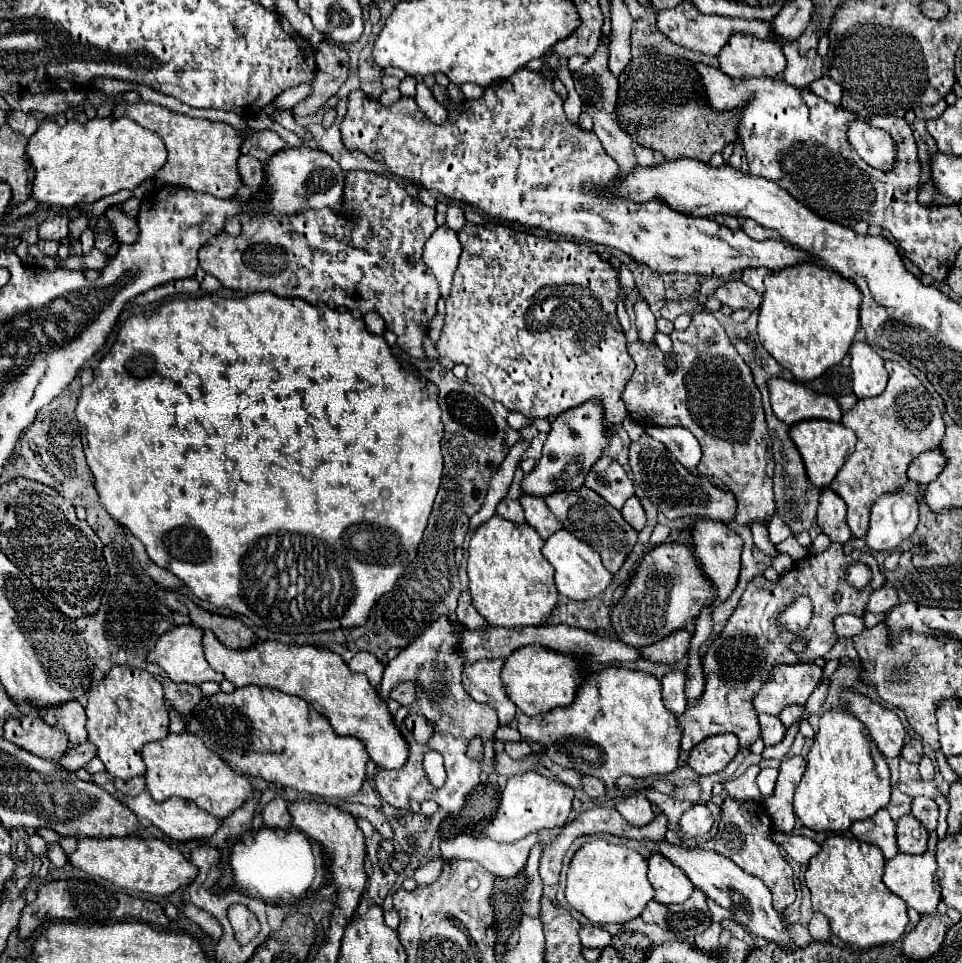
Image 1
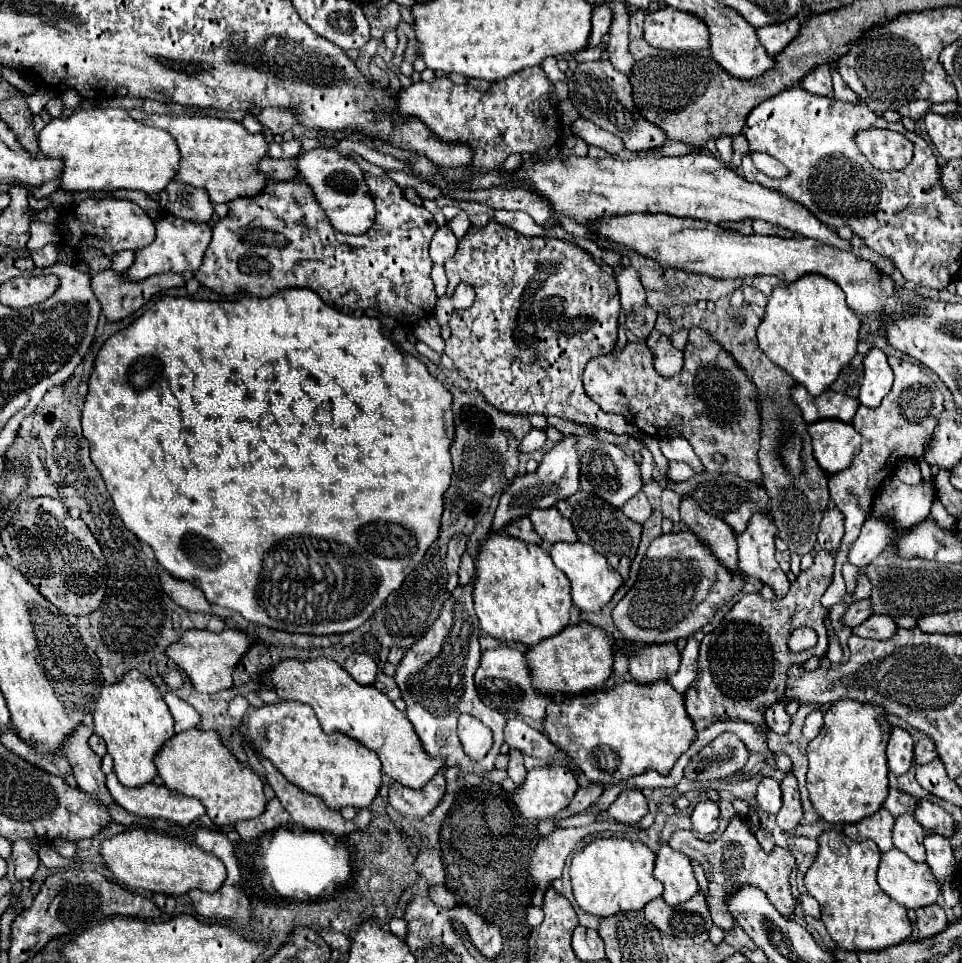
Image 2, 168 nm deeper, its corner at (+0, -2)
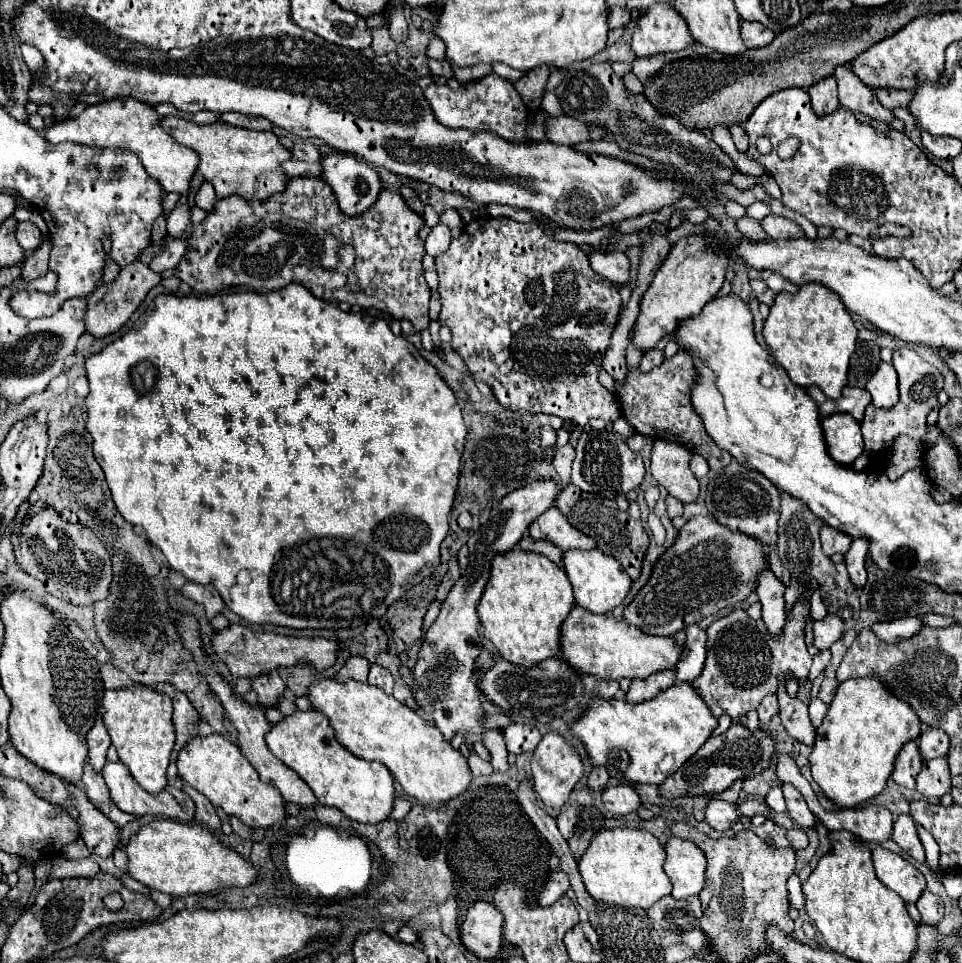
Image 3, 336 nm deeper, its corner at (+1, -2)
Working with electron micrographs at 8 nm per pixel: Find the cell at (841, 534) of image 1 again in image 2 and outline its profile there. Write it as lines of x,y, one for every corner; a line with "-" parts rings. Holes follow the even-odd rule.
827,508
819,524
817,542
823,550
835,552
843,538
843,514
837,508

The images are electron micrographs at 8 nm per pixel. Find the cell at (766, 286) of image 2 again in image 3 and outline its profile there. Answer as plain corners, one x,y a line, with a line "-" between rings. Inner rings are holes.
764,270
762,272
762,280
778,294
778,292
796,292
798,286
790,284
784,276
780,276
778,272
770,272
770,270

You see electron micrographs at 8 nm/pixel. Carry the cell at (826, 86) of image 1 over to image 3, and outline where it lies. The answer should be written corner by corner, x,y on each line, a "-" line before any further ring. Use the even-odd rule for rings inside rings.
838,66
836,68
836,82
838,82
838,100
840,106
848,108
848,110
858,110
862,114
866,114
872,120
880,120
886,122
890,126
890,130
896,132
904,132
904,122
898,120
888,108
884,108
878,98
874,96
872,88
866,86
848,66

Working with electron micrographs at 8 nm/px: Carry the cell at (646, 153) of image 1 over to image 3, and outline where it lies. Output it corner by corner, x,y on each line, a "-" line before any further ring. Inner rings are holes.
558,116
546,120
546,138
554,144
576,146
578,142
586,142
586,124
574,120
570,116

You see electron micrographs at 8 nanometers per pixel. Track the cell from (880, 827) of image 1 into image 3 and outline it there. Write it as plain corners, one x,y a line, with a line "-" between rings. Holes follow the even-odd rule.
816,796
806,800
810,810
826,824
828,830
848,830
866,842
882,844
892,836
892,814
884,806
870,804
856,810
824,810

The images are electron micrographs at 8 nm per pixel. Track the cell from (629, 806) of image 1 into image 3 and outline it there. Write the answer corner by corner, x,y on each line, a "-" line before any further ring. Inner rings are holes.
628,784
608,786
602,792
602,804
606,810
610,810
614,814
630,814
640,808
640,796

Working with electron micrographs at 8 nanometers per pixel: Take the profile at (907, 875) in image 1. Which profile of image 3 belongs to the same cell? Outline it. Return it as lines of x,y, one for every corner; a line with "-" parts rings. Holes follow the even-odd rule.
874,846
872,864
878,880
890,890
898,892
904,902
916,902
926,888
924,874
906,858
882,846

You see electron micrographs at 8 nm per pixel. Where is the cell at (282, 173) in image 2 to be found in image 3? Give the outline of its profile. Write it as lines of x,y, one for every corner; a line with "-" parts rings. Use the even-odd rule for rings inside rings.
286,160
282,164
282,168
286,170
288,176
298,178
298,176
322,176
322,166
320,162
298,162
298,160

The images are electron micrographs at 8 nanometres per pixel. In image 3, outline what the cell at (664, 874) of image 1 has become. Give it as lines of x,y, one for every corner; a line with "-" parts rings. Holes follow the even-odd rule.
672,836
666,842
664,870
674,884
672,898
690,898
704,888
706,856
694,842

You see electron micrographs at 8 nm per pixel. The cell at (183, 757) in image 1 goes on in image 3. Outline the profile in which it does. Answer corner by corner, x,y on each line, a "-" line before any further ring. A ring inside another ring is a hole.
220,734
210,736
196,736
178,752
178,774
202,792
216,808
224,808
228,816
240,818
250,828
274,828
282,830
286,826
286,808
284,800
276,786
264,784
252,764
242,756
240,748

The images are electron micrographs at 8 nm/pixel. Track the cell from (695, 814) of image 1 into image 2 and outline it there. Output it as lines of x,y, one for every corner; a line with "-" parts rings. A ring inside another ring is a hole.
699,802
693,812
691,812
691,822
693,822
693,830
699,832
701,836
713,834
719,826
719,806
715,802

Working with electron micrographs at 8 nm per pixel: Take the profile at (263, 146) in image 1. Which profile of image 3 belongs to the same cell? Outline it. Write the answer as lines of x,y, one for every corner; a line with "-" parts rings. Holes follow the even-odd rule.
298,140
290,152
292,152
294,160
304,160
304,162
318,162
320,160
318,148
310,142
304,142
304,140

